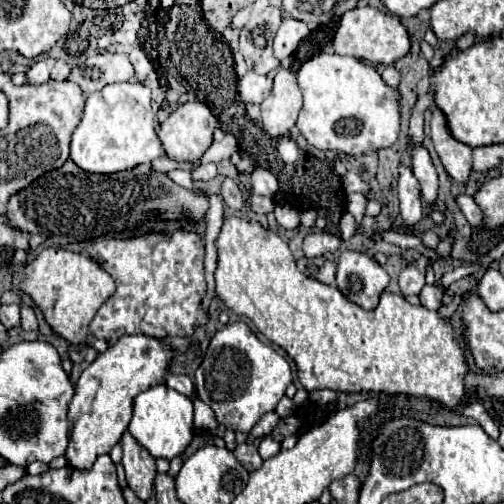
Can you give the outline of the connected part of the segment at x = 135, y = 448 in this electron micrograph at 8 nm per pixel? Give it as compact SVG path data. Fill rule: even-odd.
M126 431L120 439L122 445L122 465L126 471L128 487L142 499L148 501L154 489L156 477L156 459L136 443L136 439Z

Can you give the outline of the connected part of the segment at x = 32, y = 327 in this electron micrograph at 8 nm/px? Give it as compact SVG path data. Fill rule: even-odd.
M22 307L22 329L24 329L26 333L30 333L30 331L36 331L36 329L38 329L36 315L34 315L34 311L32 311L30 307Z

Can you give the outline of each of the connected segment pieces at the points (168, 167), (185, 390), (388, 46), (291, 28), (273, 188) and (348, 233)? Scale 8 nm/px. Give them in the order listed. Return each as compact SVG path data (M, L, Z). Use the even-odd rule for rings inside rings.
M160 157L160 159L152 161L152 169L154 169L154 171L160 171L160 173L168 173L168 171L172 171L172 169L190 169L190 167L188 167L186 163L176 163L176 161L172 161L172 159Z
M168 373L168 375L164 377L164 385L176 389L176 391L182 393L182 395L192 395L192 393L194 393L194 385L192 385L192 381L190 381L186 375Z
M356 7L342 15L332 47L338 55L350 55L370 65L392 65L410 51L410 39L398 17L372 7Z
M292 17L282 19L282 25L274 37L274 55L280 59L281 67L290 63L292 53L308 33L310 29L302 21L296 21Z
M258 167L252 173L252 191L256 195L264 195L264 197L274 197L274 193L278 191L278 179L268 171Z
M344 213L342 215L342 221L340 221L340 237L342 237L342 241L348 241L354 233L356 233L354 217L350 213Z

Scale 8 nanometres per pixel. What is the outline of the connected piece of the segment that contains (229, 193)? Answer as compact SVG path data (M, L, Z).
M224 179L222 183L222 189L220 189L220 195L224 199L224 203L230 207L230 209L242 209L244 207L244 197L242 197L242 191L238 187L238 183L234 183L232 179Z

